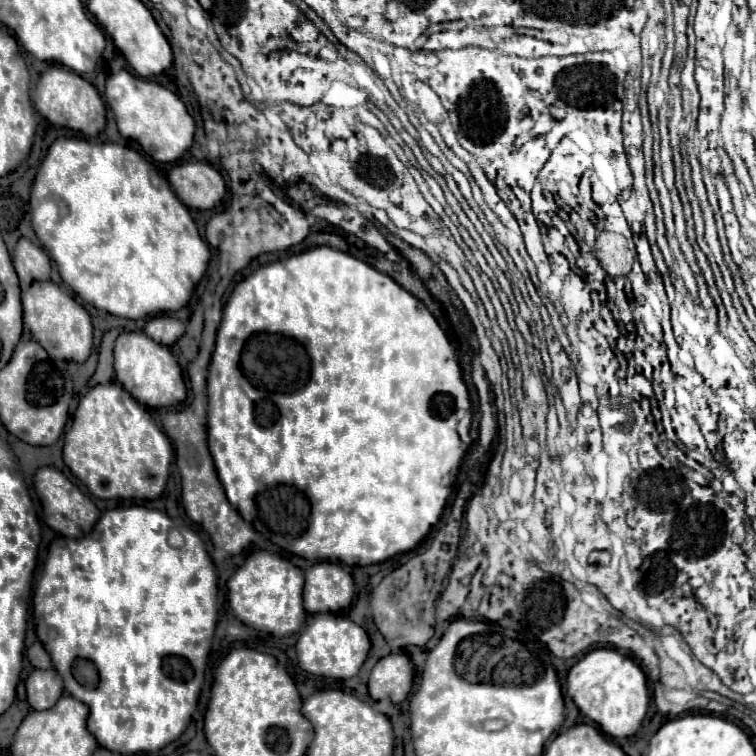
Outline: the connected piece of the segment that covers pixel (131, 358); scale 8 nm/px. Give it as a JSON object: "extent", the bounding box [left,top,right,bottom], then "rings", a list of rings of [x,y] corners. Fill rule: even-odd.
{"extent":[115,331,187,409],"rings":[[[131,331],[121,333],[115,341],[115,375],[117,381],[133,395],[135,401],[139,401],[145,407],[157,409],[157,407],[171,407],[185,399],[187,389],[183,383],[181,367],[173,353],[151,341],[143,331]]]}

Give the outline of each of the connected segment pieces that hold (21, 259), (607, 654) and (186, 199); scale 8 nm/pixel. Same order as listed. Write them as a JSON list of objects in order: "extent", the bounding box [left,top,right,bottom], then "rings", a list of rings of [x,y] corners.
[{"extent":[13,239,51,291],"rings":[[[19,239],[13,253],[13,265],[19,275],[23,291],[29,289],[33,281],[47,281],[51,273],[51,261],[45,251],[31,243],[29,239]]]},{"extent":[567,649,649,737],"rings":[[[593,649],[581,657],[567,675],[567,693],[579,707],[579,711],[595,721],[609,737],[631,737],[639,731],[641,721],[649,707],[647,679],[641,667],[617,649]]]},{"extent":[169,163,225,209],"rings":[[[181,163],[169,171],[169,183],[177,197],[191,209],[211,209],[225,195],[225,181],[209,163]]]}]

